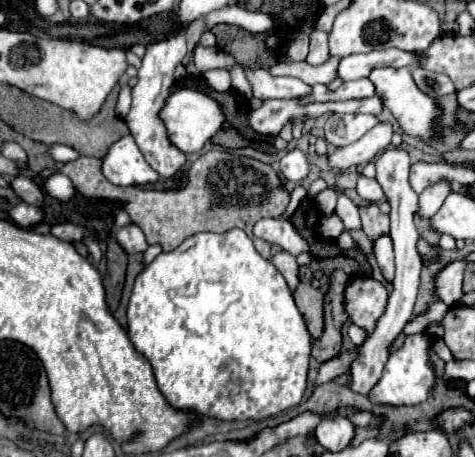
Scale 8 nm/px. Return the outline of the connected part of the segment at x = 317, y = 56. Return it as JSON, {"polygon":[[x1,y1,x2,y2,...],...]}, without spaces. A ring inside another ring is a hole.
{"polygon":[[313,30,313,34,309,36,309,54,305,58,307,64,311,66,319,66,323,62,329,60,329,48,327,48,327,32,321,30]]}

